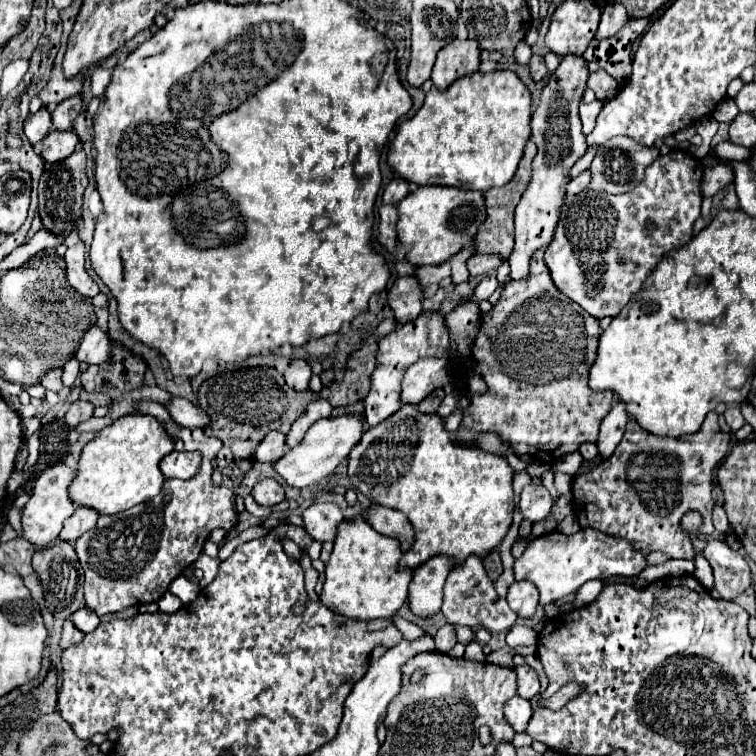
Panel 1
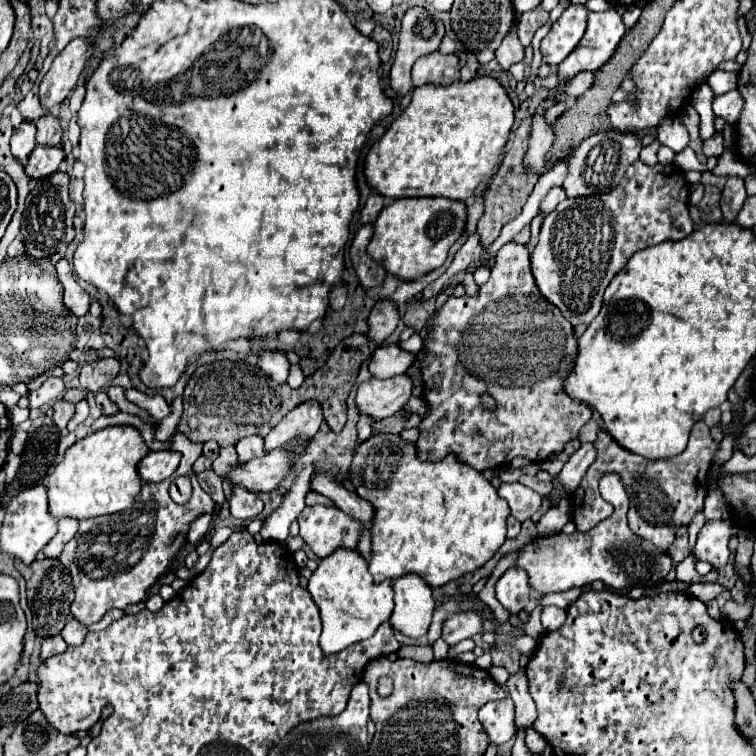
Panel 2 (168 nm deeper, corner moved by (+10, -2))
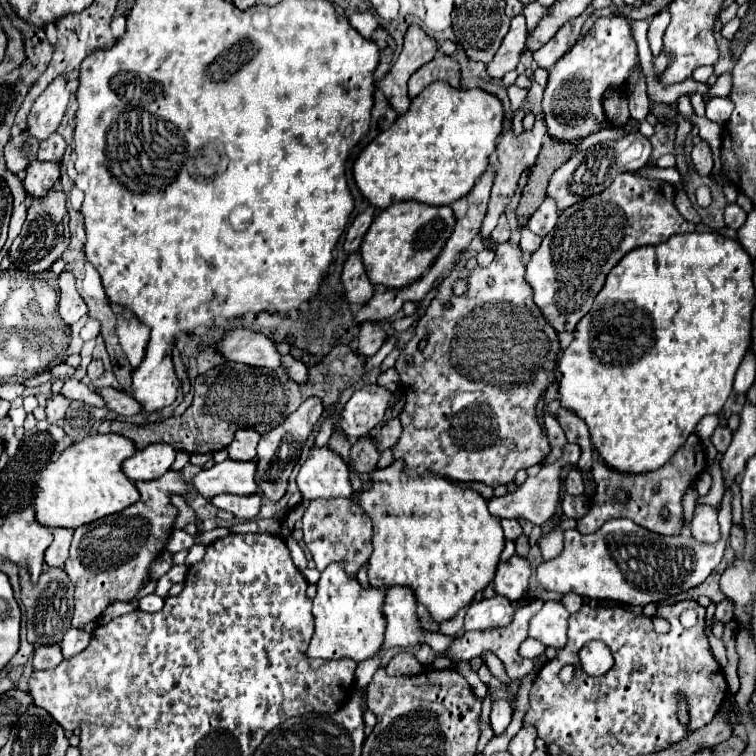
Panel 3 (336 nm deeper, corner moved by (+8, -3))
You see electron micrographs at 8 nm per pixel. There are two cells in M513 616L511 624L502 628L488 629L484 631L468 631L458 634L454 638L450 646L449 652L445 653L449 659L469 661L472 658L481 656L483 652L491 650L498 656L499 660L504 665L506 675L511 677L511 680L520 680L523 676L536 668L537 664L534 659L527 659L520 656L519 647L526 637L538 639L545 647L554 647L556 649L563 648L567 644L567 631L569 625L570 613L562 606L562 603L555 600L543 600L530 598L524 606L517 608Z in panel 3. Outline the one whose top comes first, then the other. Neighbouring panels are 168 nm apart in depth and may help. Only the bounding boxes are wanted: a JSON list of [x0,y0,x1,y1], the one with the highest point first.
[[445,597,545,680],[527,600,570,648]]

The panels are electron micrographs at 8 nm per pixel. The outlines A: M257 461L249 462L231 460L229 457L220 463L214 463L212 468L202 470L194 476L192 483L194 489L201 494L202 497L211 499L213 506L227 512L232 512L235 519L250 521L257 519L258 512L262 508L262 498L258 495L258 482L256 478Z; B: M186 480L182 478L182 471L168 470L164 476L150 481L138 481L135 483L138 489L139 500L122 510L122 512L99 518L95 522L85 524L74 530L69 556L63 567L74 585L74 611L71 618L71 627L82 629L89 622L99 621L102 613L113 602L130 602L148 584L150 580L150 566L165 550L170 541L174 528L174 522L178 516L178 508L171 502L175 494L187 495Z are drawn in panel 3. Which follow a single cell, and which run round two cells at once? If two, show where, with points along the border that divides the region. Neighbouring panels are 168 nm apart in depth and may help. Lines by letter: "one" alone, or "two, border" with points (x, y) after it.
A: two, border (256, 493), (244, 495), (225, 492), (217, 494), (211, 499)
B: one

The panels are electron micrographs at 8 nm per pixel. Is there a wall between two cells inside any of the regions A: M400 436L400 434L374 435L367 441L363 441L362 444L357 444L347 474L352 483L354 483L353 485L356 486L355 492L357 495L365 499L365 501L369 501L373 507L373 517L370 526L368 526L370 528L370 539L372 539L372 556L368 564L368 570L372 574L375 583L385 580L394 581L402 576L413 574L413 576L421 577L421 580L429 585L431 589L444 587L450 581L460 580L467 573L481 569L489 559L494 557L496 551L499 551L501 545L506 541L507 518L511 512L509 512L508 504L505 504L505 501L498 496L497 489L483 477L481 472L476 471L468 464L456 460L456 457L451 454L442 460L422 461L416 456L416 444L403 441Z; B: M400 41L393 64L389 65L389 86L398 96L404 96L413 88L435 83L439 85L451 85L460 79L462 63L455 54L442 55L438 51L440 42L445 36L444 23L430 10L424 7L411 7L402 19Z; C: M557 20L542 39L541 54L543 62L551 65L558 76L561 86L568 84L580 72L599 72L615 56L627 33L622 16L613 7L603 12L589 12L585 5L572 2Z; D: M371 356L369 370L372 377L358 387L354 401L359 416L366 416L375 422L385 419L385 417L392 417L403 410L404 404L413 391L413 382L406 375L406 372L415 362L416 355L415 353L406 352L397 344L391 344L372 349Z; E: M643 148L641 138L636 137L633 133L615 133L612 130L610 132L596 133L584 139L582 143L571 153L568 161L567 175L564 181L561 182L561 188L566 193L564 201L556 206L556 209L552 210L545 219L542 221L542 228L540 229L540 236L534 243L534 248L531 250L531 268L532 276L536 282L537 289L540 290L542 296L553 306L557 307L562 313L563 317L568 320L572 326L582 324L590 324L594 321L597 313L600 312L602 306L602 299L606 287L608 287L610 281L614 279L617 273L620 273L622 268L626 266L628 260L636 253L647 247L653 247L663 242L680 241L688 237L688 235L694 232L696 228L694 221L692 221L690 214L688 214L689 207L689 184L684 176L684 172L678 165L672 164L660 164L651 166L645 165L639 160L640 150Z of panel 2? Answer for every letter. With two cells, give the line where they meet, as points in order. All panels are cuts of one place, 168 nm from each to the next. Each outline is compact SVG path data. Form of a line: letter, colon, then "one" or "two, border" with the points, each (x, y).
A: one
B: two, border (437, 50), (421, 56), (413, 64), (410, 72), (413, 87)
C: two, border (589, 12), (581, 39), (554, 69)
D: two, border (405, 374), (389, 378), (372, 376)
E: two, border (638, 160), (625, 171), (619, 182), (607, 192), (567, 198)

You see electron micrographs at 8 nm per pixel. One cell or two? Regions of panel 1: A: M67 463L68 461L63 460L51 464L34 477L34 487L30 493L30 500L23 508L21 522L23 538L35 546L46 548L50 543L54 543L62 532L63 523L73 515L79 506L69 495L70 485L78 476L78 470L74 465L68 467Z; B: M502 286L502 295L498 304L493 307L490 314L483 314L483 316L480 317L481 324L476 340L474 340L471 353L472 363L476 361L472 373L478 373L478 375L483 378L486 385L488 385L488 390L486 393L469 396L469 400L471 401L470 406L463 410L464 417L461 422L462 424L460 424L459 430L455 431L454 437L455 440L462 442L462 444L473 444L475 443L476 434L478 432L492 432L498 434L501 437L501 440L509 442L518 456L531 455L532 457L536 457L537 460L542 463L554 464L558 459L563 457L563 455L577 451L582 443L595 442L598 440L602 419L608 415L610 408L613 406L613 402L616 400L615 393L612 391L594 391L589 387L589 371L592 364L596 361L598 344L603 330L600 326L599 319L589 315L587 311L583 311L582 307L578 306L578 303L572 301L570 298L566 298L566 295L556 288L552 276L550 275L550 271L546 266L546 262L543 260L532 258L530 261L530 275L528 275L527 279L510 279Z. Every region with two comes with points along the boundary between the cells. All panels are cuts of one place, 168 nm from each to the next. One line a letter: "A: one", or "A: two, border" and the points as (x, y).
A: one
B: one

